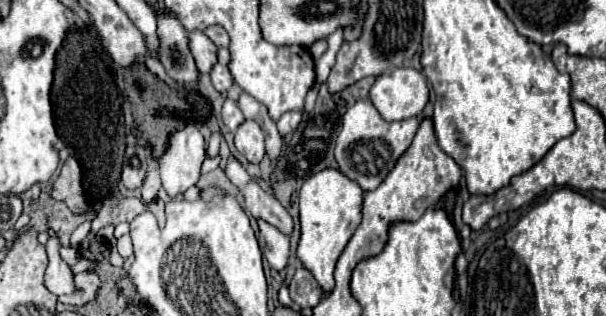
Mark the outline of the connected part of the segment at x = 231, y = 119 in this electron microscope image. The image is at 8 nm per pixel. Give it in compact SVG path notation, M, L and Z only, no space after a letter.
M226 99L224 101L224 107L222 107L222 121L224 125L228 127L228 131L236 131L240 123L244 123L244 115L242 111L238 109L238 103L232 101L232 99Z

